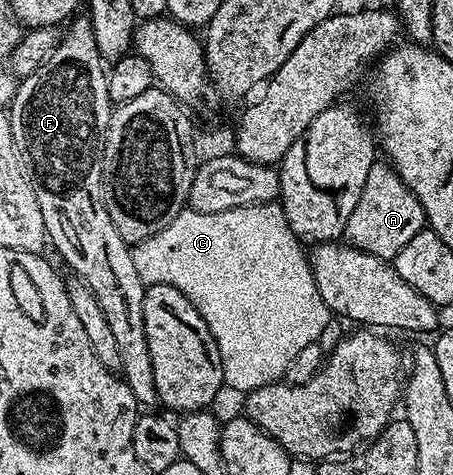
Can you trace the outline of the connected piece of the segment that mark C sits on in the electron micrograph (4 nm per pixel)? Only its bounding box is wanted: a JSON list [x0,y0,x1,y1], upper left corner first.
[135,203,331,394]

